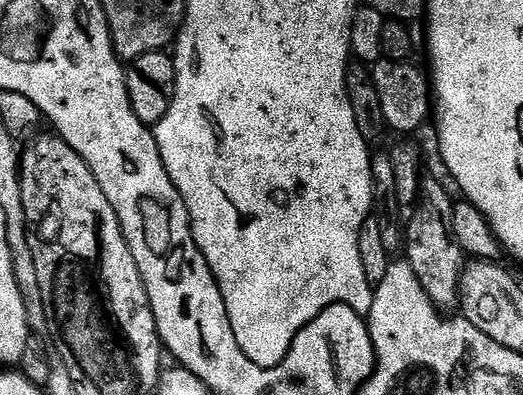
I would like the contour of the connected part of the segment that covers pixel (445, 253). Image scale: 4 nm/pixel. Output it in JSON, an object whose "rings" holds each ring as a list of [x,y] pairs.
{"rings":[[[422,178],[420,195],[417,196],[414,216],[403,231],[403,255],[411,265],[419,285],[431,297],[438,311],[449,313],[458,306],[461,290],[461,272],[463,270],[463,252],[451,233],[451,213],[454,196],[445,192],[445,187],[437,179]]]}

